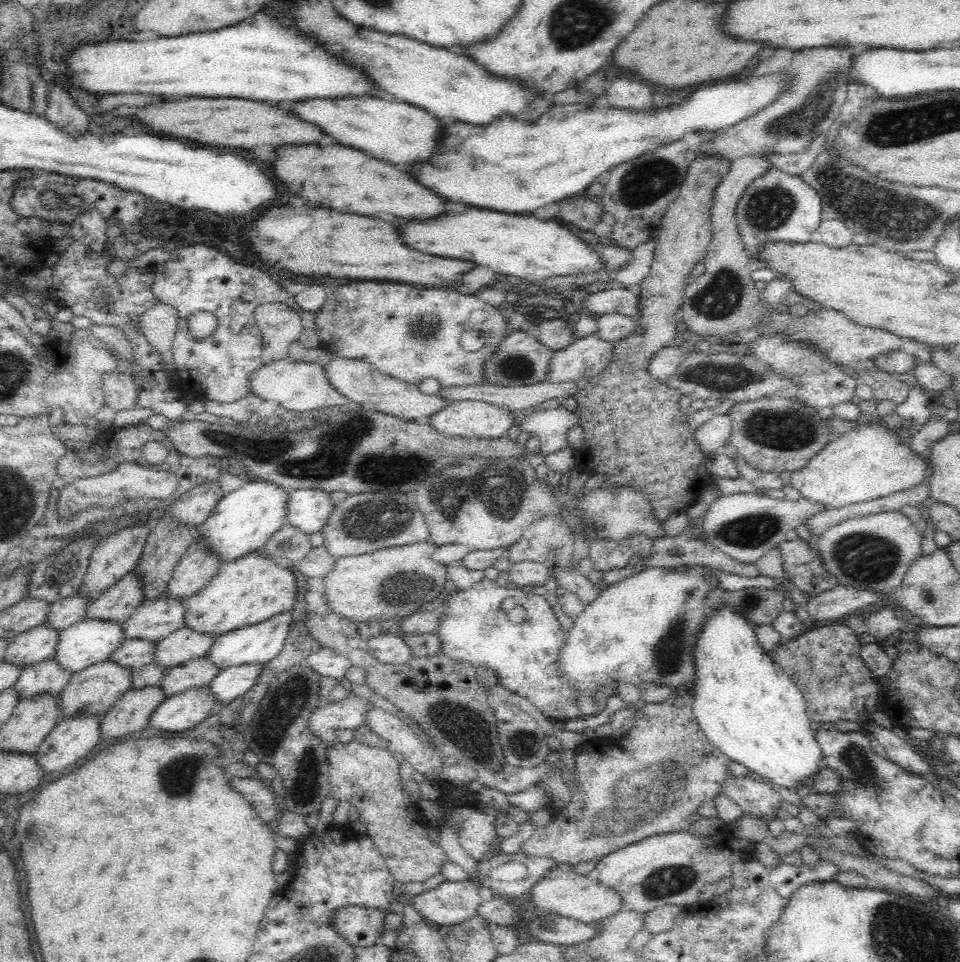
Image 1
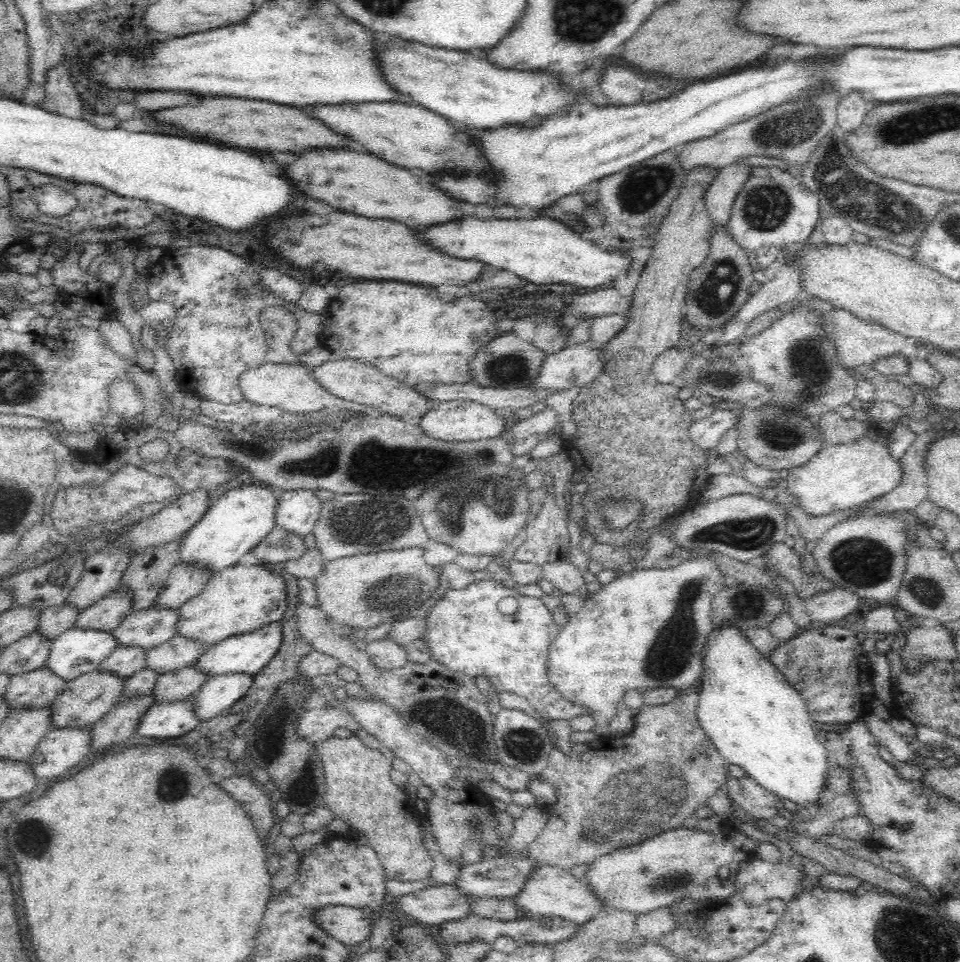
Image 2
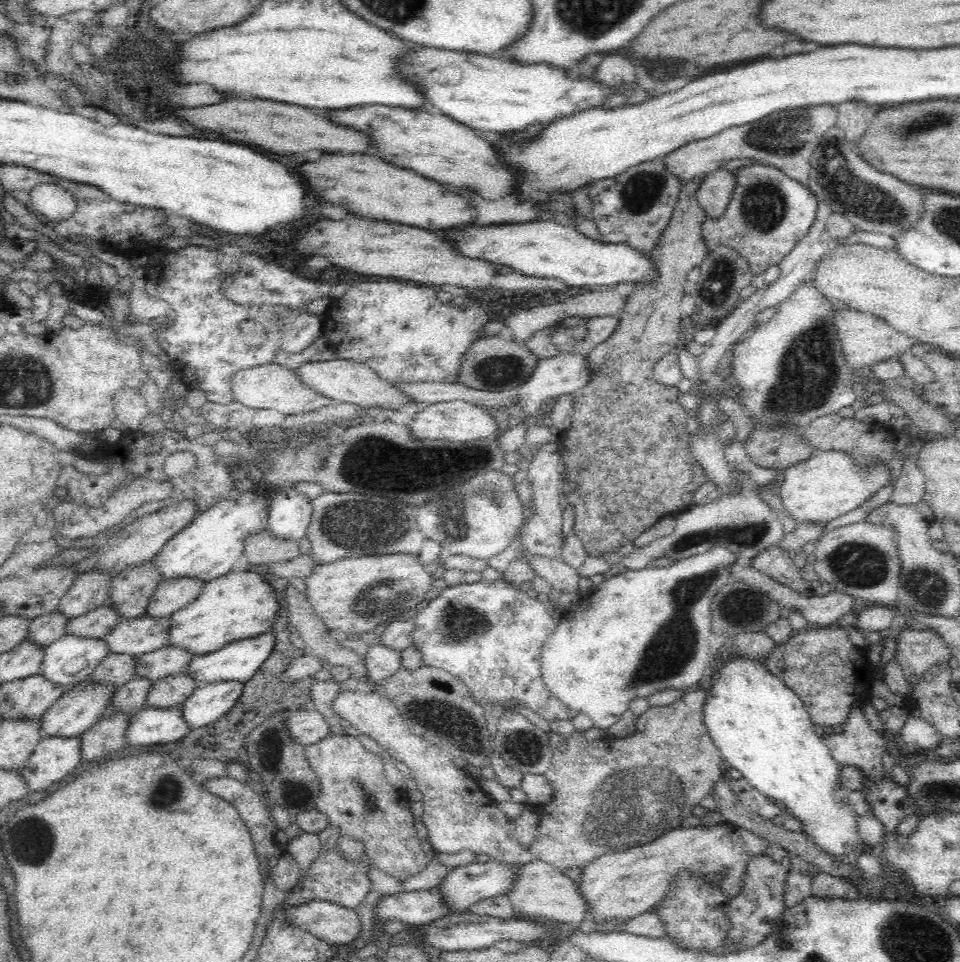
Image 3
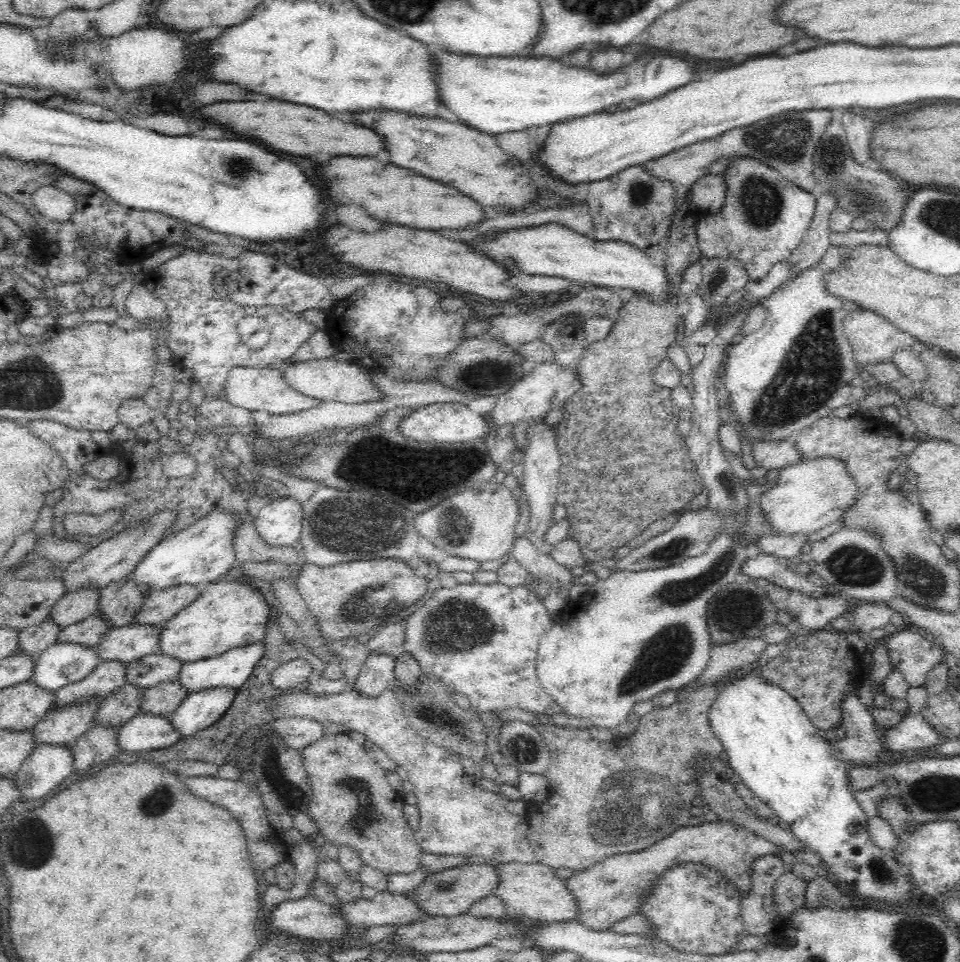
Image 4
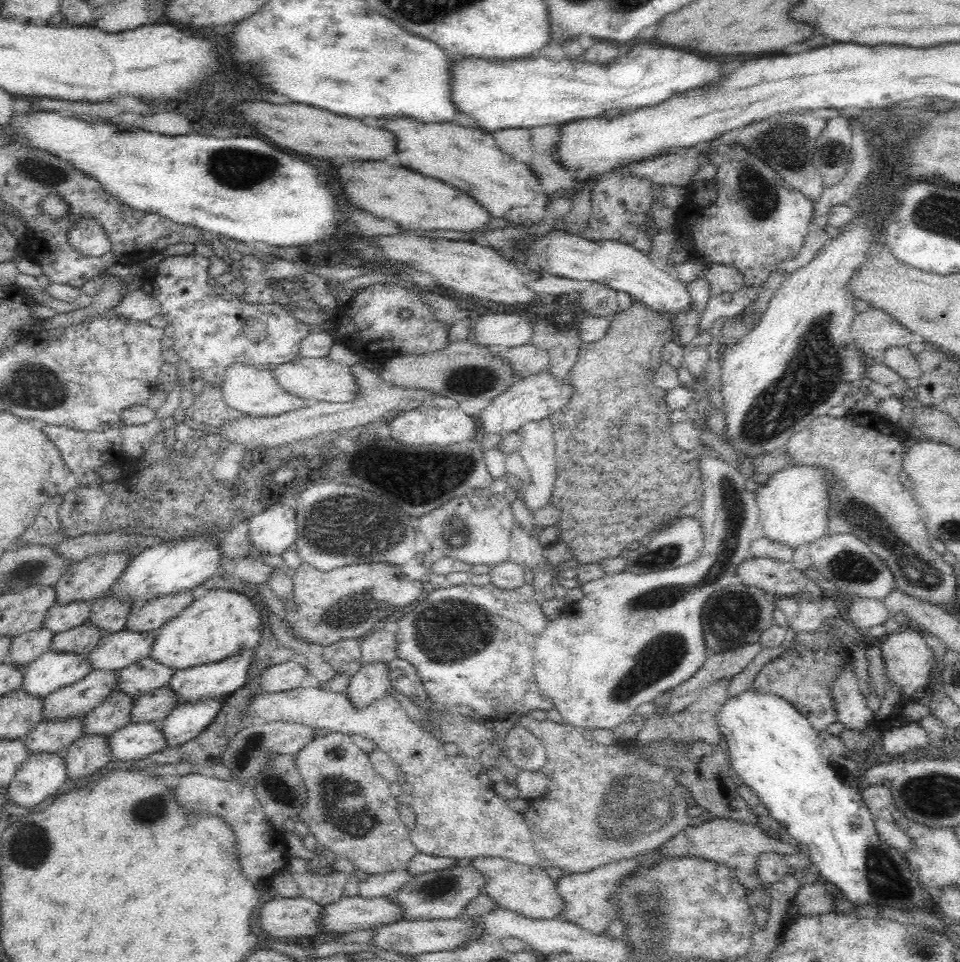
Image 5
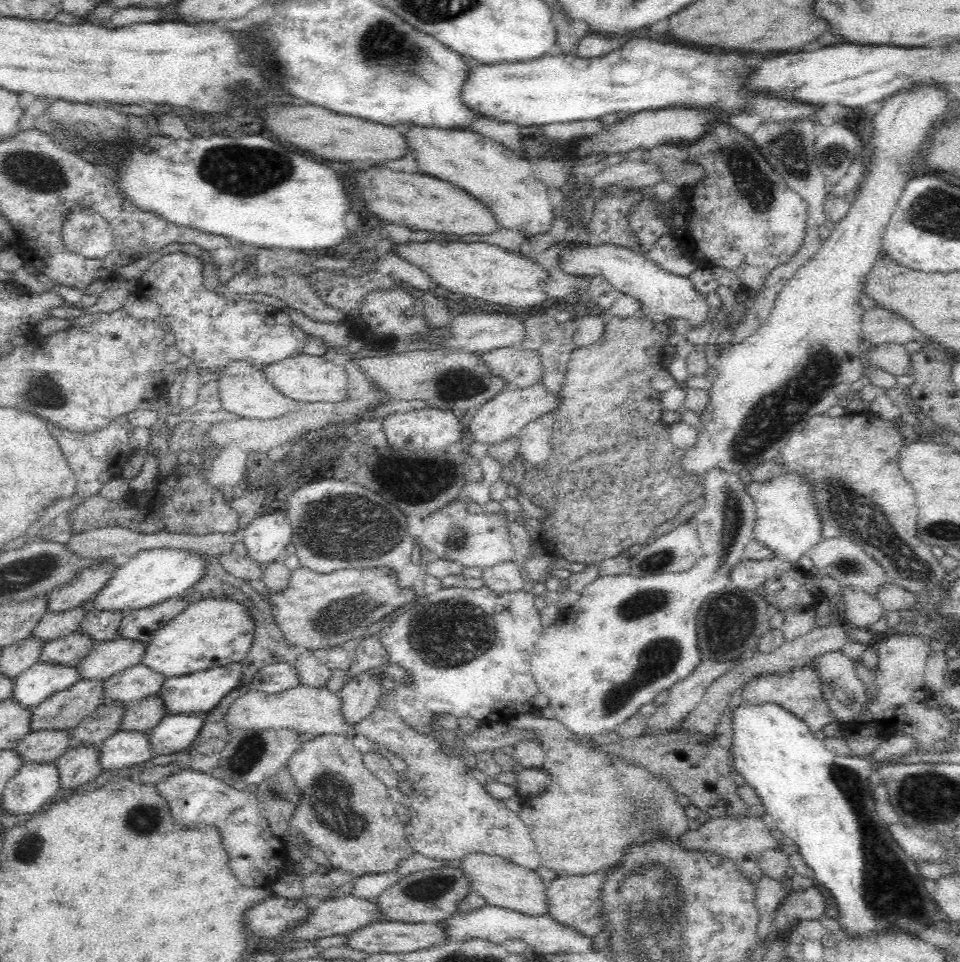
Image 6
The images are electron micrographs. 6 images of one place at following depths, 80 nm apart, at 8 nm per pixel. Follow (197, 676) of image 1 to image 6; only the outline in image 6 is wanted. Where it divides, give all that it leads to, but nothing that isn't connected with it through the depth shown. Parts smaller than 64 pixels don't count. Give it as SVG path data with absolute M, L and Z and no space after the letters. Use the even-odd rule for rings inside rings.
M158 693L147 696L145 699L127 704L116 732L148 732L164 718L164 715L166 709L162 697Z

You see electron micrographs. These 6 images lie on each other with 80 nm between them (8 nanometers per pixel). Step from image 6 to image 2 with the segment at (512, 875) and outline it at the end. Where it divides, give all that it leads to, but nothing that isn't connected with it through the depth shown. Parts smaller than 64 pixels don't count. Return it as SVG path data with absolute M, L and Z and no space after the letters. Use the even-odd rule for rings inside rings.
M539 863L536 868L530 870L522 890L514 894L512 900L516 906L531 916L558 917L577 925L582 925L586 920L604 911L602 901L596 897L596 893L586 885L586 882L578 881L570 871L546 863Z

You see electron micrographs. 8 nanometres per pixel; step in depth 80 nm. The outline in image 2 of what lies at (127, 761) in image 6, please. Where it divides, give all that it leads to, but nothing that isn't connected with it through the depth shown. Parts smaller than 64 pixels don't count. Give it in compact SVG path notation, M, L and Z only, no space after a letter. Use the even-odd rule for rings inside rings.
M192 697L176 702L154 703L136 726L140 738L174 738L190 732L197 724Z

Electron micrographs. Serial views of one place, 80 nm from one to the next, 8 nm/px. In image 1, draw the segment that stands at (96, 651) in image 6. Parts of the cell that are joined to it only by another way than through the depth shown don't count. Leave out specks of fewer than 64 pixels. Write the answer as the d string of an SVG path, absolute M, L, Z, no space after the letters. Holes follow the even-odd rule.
M162 593L155 599L140 603L128 620L122 623L125 640L148 640L153 644L162 642L164 638L168 638L170 634L174 634L176 630L184 627L184 600L182 602L176 599L166 597L166 593Z

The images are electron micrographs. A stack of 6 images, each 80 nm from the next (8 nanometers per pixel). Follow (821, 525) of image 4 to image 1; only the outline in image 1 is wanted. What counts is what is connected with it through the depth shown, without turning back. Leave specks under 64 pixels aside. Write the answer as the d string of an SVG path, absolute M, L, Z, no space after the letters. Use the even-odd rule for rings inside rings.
M866 423L859 424L853 431L847 432L846 435L835 438L831 443L828 443L826 445L826 448L823 448L820 452L818 452L816 456L814 456L813 459L810 459L809 463L804 468L792 471L789 482L793 486L795 492L800 492L800 497L807 498L807 500L812 504L820 504L821 506L823 506L823 508L825 508L825 510L830 510L832 508L842 508L850 504L862 503L863 501L889 496L894 492L904 490L904 488L910 488L910 486L916 486L916 484L920 484L920 482L927 479L928 476L929 468L926 455L914 455L914 453L910 451L909 442L900 445L900 443L898 443L898 435L896 435L896 431L894 431L894 429L889 430L888 428L882 426L882 424Z

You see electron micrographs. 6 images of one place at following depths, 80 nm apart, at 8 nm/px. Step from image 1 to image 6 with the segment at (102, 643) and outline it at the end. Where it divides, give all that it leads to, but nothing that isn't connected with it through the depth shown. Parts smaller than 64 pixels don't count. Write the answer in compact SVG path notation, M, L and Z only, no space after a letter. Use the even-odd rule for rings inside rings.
M36 661L30 668L12 678L10 699L32 710L46 698L72 686L77 680L76 665L62 666Z

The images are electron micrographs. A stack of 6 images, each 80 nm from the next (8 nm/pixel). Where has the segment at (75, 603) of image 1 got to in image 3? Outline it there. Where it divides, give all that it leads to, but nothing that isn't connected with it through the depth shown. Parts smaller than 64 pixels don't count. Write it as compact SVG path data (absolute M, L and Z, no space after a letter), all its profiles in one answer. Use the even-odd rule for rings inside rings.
M58 611L39 616L28 624L26 641L46 648L65 634L66 617Z

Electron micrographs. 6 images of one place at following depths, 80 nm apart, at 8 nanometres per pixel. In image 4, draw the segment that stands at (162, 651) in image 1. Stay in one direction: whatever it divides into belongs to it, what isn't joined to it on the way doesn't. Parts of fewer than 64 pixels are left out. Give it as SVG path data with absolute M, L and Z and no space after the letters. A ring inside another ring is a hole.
M147 654L126 663L125 684L136 685L144 690L164 681L176 681L178 670L183 664L174 657Z

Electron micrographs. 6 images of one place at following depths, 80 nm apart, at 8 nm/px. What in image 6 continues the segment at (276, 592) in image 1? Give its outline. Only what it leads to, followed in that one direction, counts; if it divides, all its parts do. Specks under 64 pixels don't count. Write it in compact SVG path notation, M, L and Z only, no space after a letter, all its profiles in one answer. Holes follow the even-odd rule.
M207 598L190 603L178 616L153 633L140 663L164 675L182 676L217 666L240 663L254 639L254 620L234 599Z

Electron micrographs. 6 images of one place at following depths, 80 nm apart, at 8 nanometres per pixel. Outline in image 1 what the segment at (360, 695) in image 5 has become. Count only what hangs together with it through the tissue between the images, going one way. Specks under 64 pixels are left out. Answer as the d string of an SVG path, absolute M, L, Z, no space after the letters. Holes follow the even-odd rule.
M393 632L368 640L364 647L376 660L386 664L404 664L412 657L403 638Z

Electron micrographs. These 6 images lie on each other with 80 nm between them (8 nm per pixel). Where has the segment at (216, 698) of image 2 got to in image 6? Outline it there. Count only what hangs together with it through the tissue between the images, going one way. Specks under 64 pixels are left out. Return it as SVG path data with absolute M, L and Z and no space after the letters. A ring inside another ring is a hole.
M166 714L148 735L151 758L169 755L186 749L194 742L202 726L204 714Z

